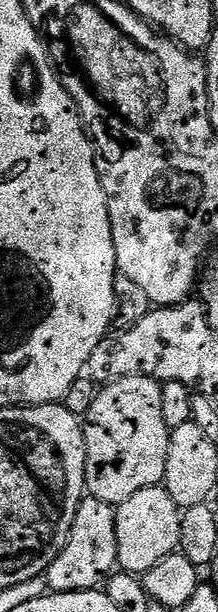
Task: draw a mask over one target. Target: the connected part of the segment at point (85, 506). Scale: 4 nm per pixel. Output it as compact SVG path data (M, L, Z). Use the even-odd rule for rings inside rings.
M85 495L78 506L78 514L74 518L66 546L47 570L49 589L52 592L91 592L99 589L117 567L117 558L116 508Z

